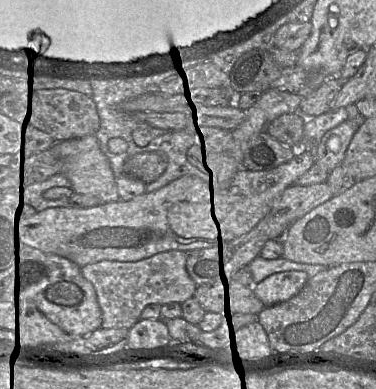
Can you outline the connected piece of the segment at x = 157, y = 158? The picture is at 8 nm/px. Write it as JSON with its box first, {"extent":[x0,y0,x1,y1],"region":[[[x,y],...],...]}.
{"extent":[123,152,167,183],"region":[[[141,152],[130,156],[125,161],[123,173],[145,183],[150,183],[156,180],[166,167],[167,159],[161,152]]]}

